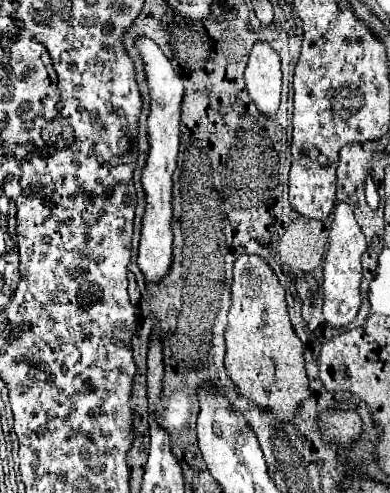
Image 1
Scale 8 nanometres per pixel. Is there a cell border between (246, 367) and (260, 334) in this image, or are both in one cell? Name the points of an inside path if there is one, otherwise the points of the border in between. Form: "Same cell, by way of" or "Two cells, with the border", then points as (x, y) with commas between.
Same cell, by way of (249, 351)

